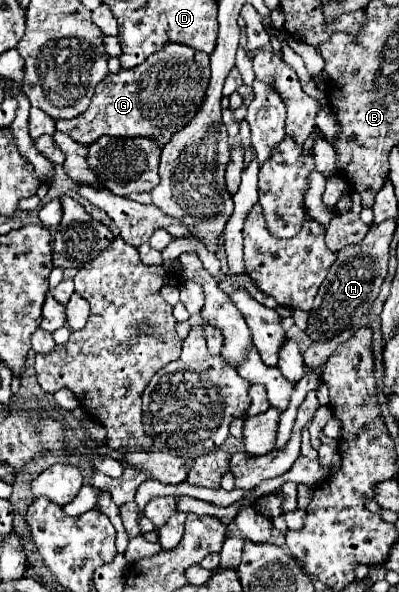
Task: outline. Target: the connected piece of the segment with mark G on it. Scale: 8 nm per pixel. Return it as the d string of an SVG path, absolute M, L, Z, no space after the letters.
M167 44L159 54L153 54L147 62L135 66L135 70L109 74L97 84L89 108L75 120L57 122L57 130L83 146L91 146L101 136L147 136L155 138L155 144L163 148L175 130L185 126L191 120L191 114L199 110L199 102L203 102L203 94L207 92L207 82L207 54L183 44Z

